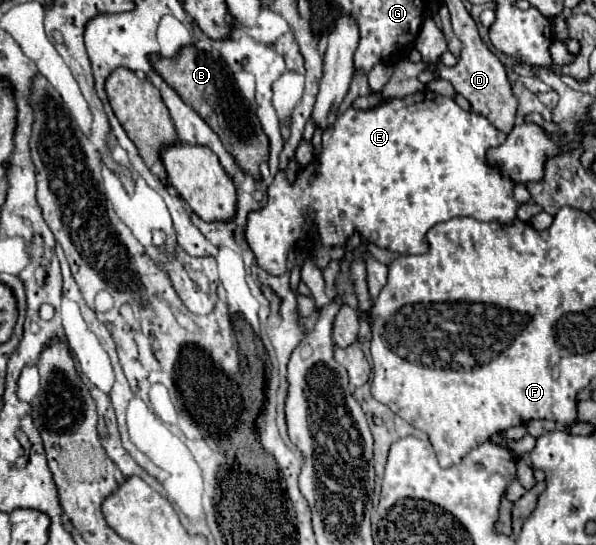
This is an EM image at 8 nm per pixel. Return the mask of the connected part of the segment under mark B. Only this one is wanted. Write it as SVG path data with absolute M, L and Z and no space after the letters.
M186 45L180 49L174 61L166 61L164 57L152 57L154 69L164 77L164 81L186 101L218 135L228 153L234 157L236 165L254 179L260 179L260 165L268 161L270 143L268 137L256 117L256 111L250 109L250 103L238 91L232 71L224 63L224 59L214 57L196 49L194 45Z

